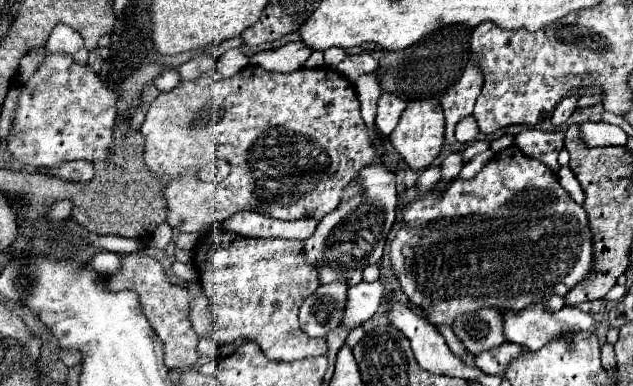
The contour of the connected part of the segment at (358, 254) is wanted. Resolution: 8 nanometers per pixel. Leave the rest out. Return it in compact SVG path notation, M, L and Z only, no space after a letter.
M363 73L357 77L355 81L355 89L357 89L357 97L361 101L361 117L365 121L365 125L371 129L371 139L373 145L377 147L377 159L365 167L359 175L359 183L361 189L351 185L343 197L339 207L325 215L313 237L303 241L303 249L305 249L305 261L309 261L309 265L317 267L319 271L319 281L321 285L327 285L331 281L345 281L349 287L357 285L361 281L361 273L367 265L379 263L381 255L383 255L383 247L385 247L385 239L395 223L395 215L397 215L397 183L395 183L395 175L383 167L381 155L383 155L383 147L377 141L375 135L375 111L377 111L377 97L381 95L381 87L377 83L377 73Z

